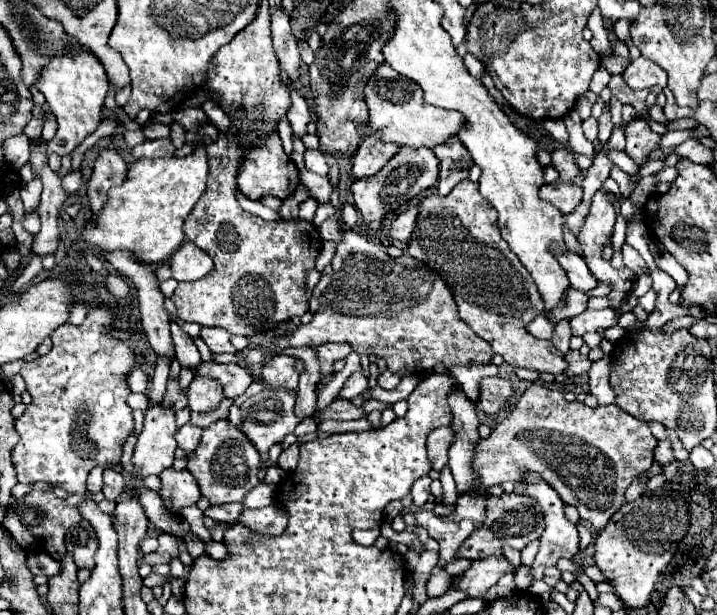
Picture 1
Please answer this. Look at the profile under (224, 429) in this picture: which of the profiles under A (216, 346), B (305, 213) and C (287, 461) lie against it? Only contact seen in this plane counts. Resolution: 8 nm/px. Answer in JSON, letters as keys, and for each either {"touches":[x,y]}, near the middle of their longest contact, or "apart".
{"A":"apart","B":"apart","C":"apart"}

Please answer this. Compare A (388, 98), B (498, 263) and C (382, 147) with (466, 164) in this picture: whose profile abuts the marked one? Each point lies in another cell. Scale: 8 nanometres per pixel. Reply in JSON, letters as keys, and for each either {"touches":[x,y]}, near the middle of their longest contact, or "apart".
{"A":{"touches":[445,141]},"B":{"touches":[451,189]},"C":"apart"}

